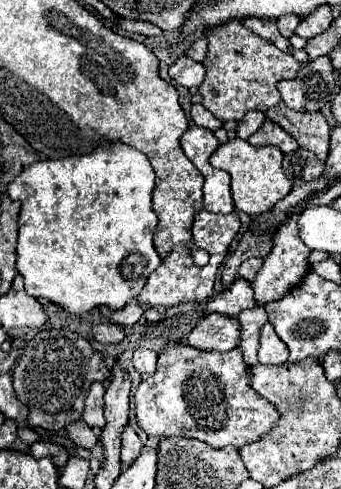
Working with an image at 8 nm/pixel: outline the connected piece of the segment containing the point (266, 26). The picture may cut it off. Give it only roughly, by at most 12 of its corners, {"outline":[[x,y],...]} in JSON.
{"outline":[[243,17],[241,23],[283,51],[291,51],[289,39],[277,31],[277,21]]}

